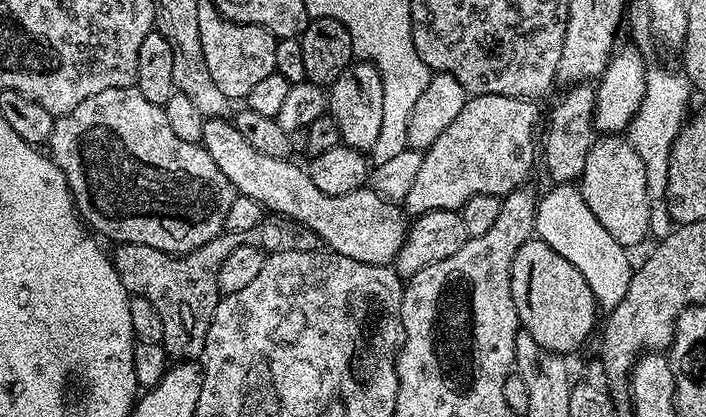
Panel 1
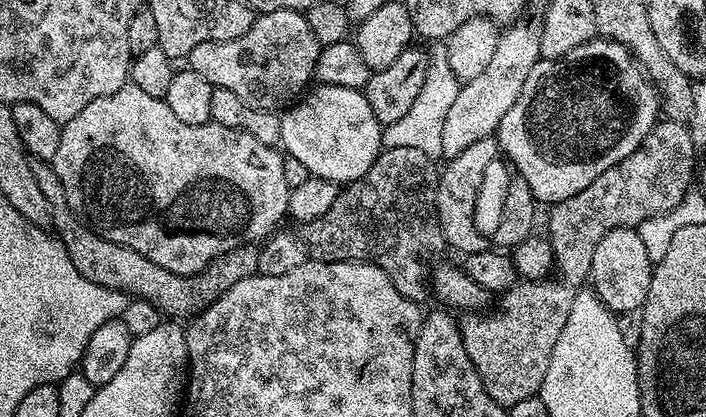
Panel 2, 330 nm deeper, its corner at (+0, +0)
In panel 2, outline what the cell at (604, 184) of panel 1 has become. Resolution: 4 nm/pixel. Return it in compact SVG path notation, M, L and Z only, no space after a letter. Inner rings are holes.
M615 228L602 238L602 242L598 242L598 250L594 250L591 291L613 314L639 313L646 302L646 294L650 294L653 267L650 254L646 254L646 242L642 242L639 231L636 228Z

